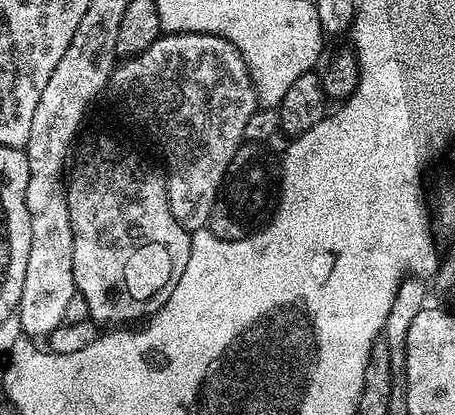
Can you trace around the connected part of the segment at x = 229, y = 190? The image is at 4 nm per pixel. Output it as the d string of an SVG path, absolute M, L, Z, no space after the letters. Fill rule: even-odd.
M243 144L235 150L232 160L222 177L215 204L226 208L228 218L238 224L240 237L248 238L258 233L278 209L280 197L280 170L276 158L262 144Z

